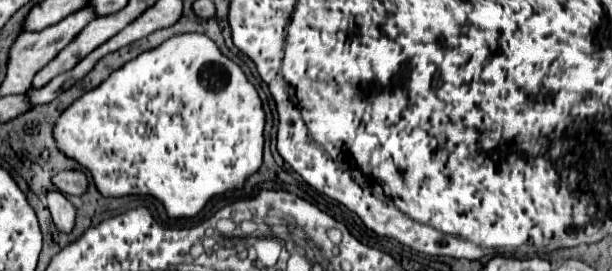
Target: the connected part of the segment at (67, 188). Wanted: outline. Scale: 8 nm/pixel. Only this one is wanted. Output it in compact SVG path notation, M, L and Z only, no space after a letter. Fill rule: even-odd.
M60 172L52 178L52 184L62 192L62 194L74 194L74 196L80 196L86 186L88 186L88 180L84 174L80 172Z

